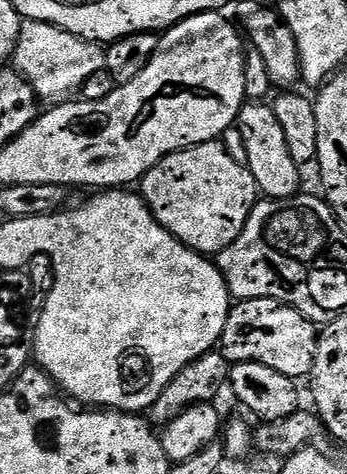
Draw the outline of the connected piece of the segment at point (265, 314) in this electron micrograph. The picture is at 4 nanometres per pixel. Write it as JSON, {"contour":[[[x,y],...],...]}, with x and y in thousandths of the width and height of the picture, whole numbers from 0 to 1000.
{"contour":[[[720,631],[671,641],[628,736],[660,766],[729,762],[790,774],[790,783],[827,795],[867,800],[899,785],[914,709],[914,688],[885,677],[856,652],[790,631]]]}

